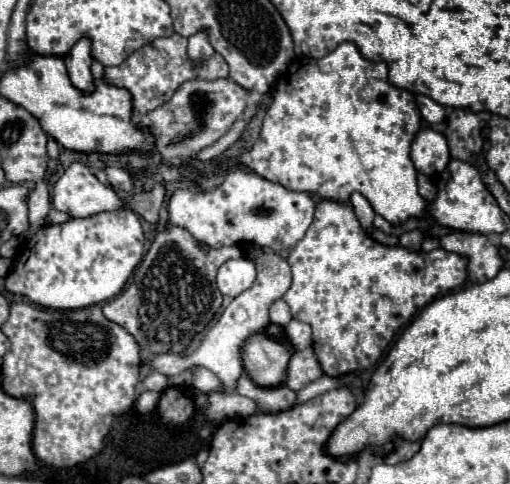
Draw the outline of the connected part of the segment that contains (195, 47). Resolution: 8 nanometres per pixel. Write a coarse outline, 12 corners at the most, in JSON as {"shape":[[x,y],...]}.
{"shape":[[206,30],[188,38],[188,54],[194,62],[210,58],[214,48]]}

